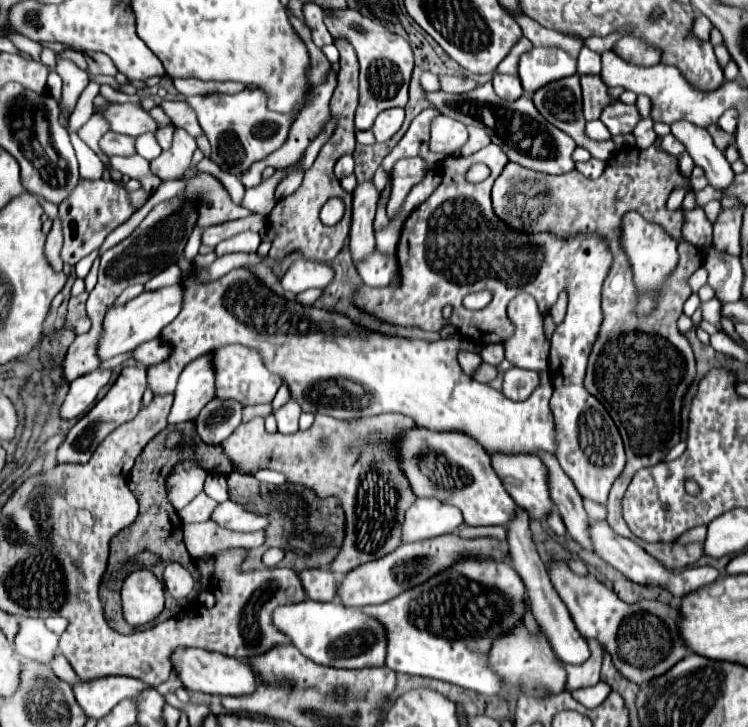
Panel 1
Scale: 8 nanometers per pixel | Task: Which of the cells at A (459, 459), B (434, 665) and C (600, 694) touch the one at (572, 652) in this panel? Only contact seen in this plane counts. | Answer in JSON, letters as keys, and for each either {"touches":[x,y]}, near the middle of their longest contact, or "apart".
{"A":{"touches":[514,517]},"B":{"touches":[520,577]},"C":"apart"}

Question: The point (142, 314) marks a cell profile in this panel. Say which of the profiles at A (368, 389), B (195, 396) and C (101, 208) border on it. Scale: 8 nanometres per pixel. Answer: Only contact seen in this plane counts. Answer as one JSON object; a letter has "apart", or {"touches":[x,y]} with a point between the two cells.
{"A":{"touches":[179,311]},"B":"apart","C":"apart"}

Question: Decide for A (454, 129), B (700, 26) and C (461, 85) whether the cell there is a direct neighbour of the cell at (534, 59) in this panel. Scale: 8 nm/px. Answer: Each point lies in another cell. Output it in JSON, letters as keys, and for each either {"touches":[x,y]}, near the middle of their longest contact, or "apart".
{"A":"apart","B":"apart","C":"apart"}

